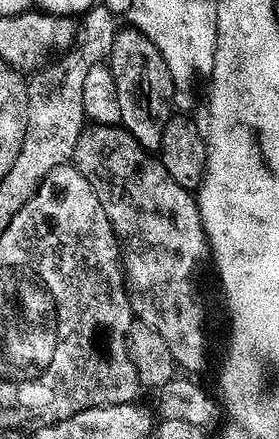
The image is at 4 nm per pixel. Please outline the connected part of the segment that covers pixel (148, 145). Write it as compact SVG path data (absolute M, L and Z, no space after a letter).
M135 29L117 30L110 56L110 66L114 85L118 89L119 126L123 127L134 141L140 143L143 150L152 153L157 150L162 141L162 129L167 125L171 108L174 103L174 88L170 69L166 69L166 61L162 53L143 35Z

